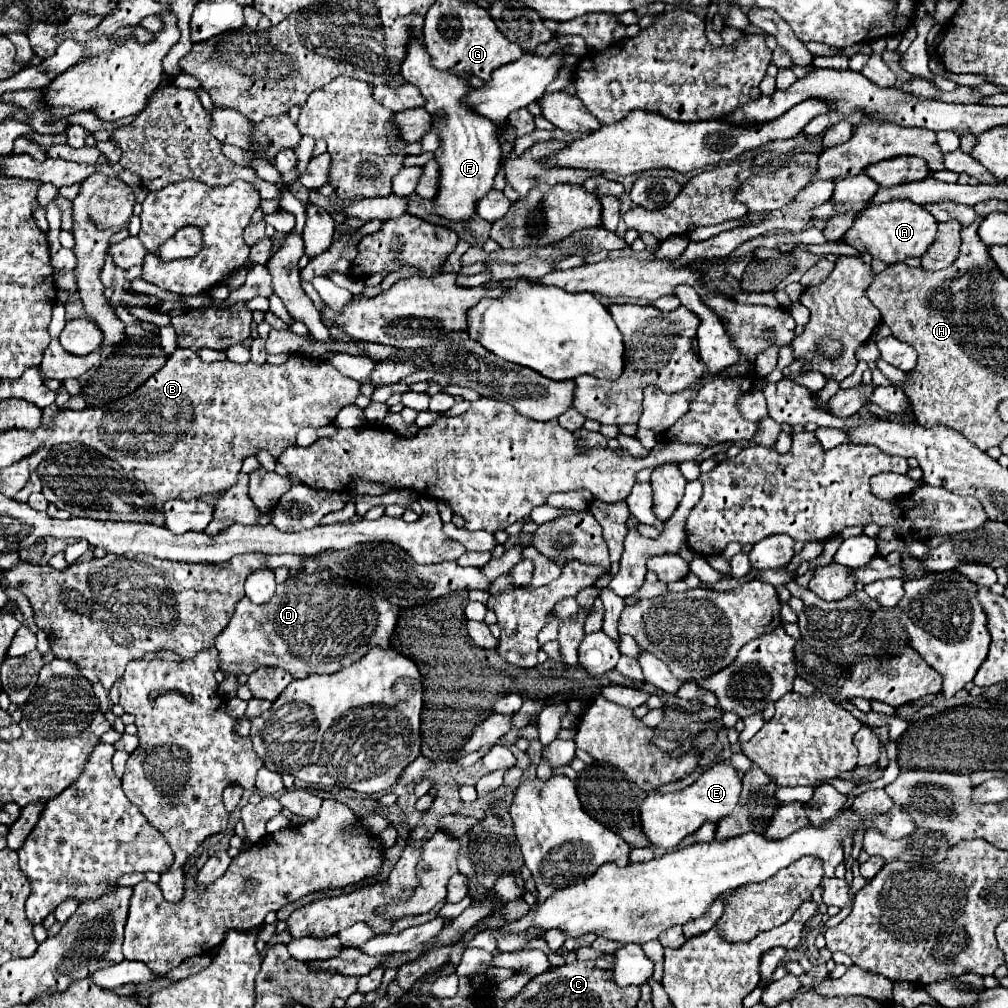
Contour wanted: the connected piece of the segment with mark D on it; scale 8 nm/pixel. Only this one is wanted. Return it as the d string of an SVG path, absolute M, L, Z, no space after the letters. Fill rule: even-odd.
M313 557L303 561L305 573L297 577L289 577L285 583L277 585L275 597L265 605L253 605L247 597L243 597L237 603L237 611L223 629L215 641L215 649L219 651L219 669L225 675L249 675L251 671L257 671L259 667L281 667L287 673L293 675L293 679L305 679L307 675L323 675L323 673L335 673L341 667L347 667L361 659L369 649L373 647L389 647L389 637L397 623L399 609L389 603L383 597L373 595L361 595L359 587L353 585L347 579L333 577L323 571L323 577L331 577L329 581L319 583L305 583L307 575L319 573Z

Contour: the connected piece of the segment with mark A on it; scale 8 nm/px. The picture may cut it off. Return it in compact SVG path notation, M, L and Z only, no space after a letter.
M889 201L865 209L845 233L843 241L855 247L859 253L871 253L885 263L899 263L909 257L921 257L927 253L937 235L937 219L921 205L913 201Z

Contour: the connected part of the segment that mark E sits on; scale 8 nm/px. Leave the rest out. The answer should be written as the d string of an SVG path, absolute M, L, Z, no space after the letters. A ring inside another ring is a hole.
M725 761L715 763L713 767L703 771L693 785L685 787L683 791L665 795L649 791L641 809L643 833L655 847L673 849L687 835L695 833L703 823L717 823L721 817L727 817L727 813L731 813L733 807L737 805L739 793L741 793L739 771L731 763Z

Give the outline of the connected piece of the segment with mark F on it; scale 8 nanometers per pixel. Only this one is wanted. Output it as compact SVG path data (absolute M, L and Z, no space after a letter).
M417 41L409 43L409 53L401 65L401 75L407 83L419 87L425 97L425 109L429 113L443 111L445 121L439 123L441 147L435 151L435 161L439 163L439 191L435 195L435 213L449 221L471 221L475 215L475 205L493 189L493 179L501 165L501 145L497 141L497 127L485 117L471 113L469 107L461 103L461 97L471 91L465 79L455 77L449 71L439 71L431 67L429 53Z

